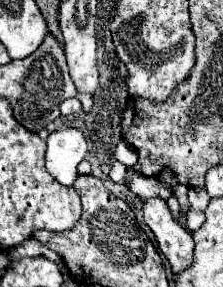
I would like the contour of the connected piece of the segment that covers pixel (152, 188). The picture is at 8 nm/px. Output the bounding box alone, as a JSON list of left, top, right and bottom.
[125,168,171,198]

